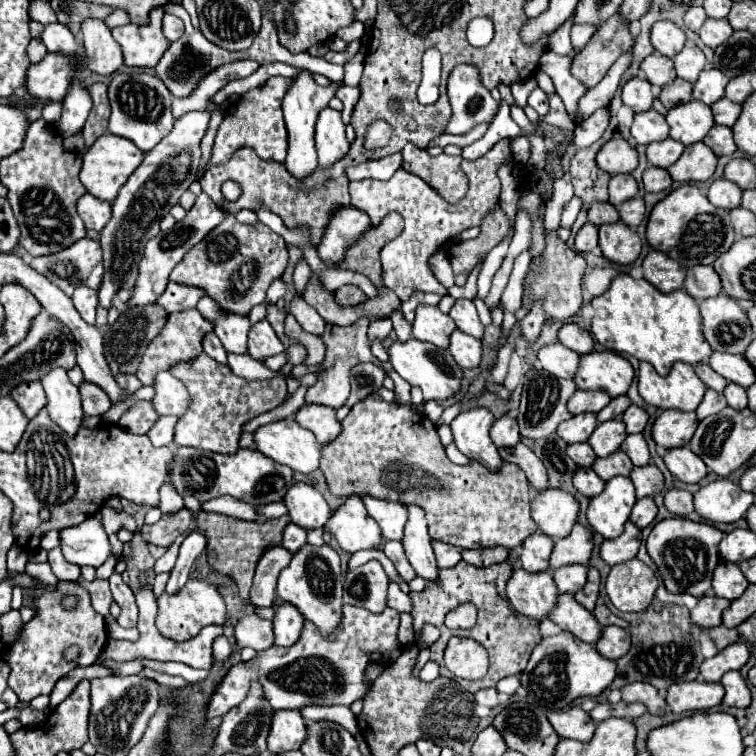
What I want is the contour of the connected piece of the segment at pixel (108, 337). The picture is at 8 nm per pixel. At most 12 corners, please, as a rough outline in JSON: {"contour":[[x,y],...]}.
{"contour":[[135,307],[103,335],[113,375],[135,373],[167,311]]}

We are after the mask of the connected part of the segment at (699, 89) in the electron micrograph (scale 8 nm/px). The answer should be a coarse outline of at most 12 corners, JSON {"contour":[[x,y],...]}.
{"contour":[[719,69],[701,71],[693,99],[713,105],[729,79]]}

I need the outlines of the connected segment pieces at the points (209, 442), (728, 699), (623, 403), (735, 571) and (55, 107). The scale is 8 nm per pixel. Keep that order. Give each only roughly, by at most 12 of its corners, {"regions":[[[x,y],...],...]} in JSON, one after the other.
{"regions":[[[205,353],[173,375],[193,397],[175,443],[237,453],[279,407],[283,377],[247,381]],[[739,671],[721,679],[723,703],[745,709],[751,705],[751,691]],[[627,395],[611,399],[597,413],[599,421],[619,419],[631,401]],[[721,561],[713,573],[717,597],[735,601],[749,581],[739,565]],[[47,103],[43,119],[51,125],[61,117],[61,103]]]}

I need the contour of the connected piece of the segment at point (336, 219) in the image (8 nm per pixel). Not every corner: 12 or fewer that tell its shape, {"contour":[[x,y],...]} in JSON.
{"contour":[[355,207],[333,215],[317,253],[339,265],[371,227]]}

